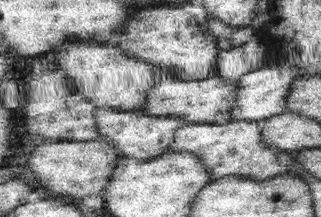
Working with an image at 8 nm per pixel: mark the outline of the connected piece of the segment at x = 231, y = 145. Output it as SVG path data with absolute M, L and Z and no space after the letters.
M227 121L225 125L183 125L175 129L173 141L167 145L165 153L191 153L205 167L209 181L219 181L225 177L269 181L273 177L279 177L283 165L279 163L275 149L263 149L259 131L261 123L247 121Z

